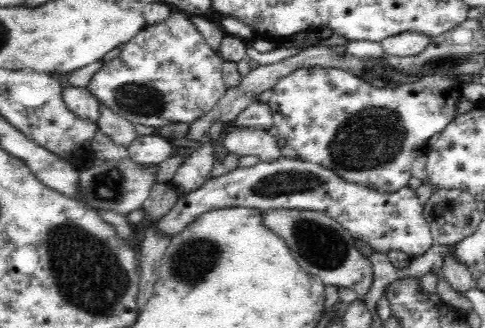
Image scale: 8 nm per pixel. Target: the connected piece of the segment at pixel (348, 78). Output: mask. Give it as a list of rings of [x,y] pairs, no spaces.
[[[311,67],[295,69],[291,71],[289,75],[282,77],[271,89],[272,95],[268,101],[268,106],[271,108],[273,125],[278,129],[277,139],[283,139],[287,147],[295,149],[300,159],[311,162],[313,164],[319,164],[321,167],[325,167],[337,174],[337,176],[343,178],[343,180],[357,185],[363,185],[377,190],[381,193],[395,193],[408,186],[408,181],[411,179],[411,166],[415,157],[419,157],[421,154],[425,154],[427,148],[427,142],[435,133],[443,131],[443,127],[450,121],[453,121],[455,103],[457,99],[461,97],[460,85],[455,78],[451,76],[439,76],[439,75],[424,75],[421,76],[421,81],[417,83],[404,83],[400,84],[396,88],[382,88],[378,89],[371,84],[364,82],[363,80],[355,77],[348,71],[337,68],[322,68]]]

